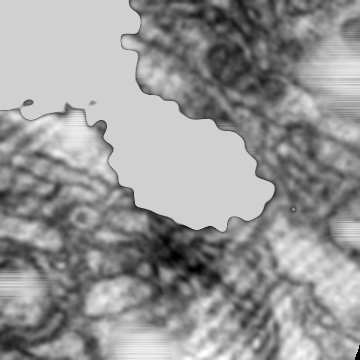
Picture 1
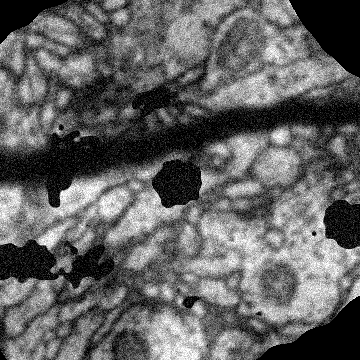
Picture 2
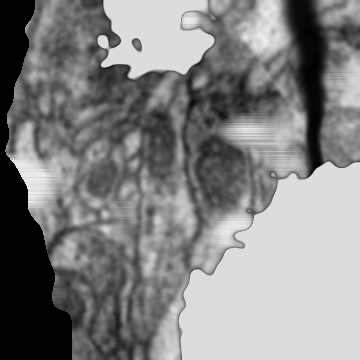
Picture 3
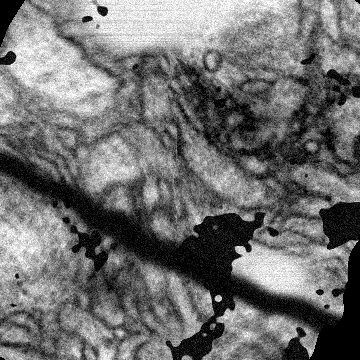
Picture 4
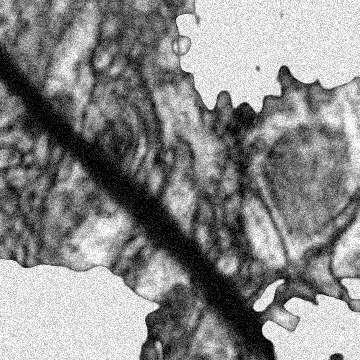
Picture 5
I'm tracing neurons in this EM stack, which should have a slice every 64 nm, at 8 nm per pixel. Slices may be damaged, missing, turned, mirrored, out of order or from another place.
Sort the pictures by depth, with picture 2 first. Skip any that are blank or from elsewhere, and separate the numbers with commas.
2, 4, 1, 5, 3

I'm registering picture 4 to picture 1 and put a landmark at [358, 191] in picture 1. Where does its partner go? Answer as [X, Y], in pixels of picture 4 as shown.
[10, 144]

